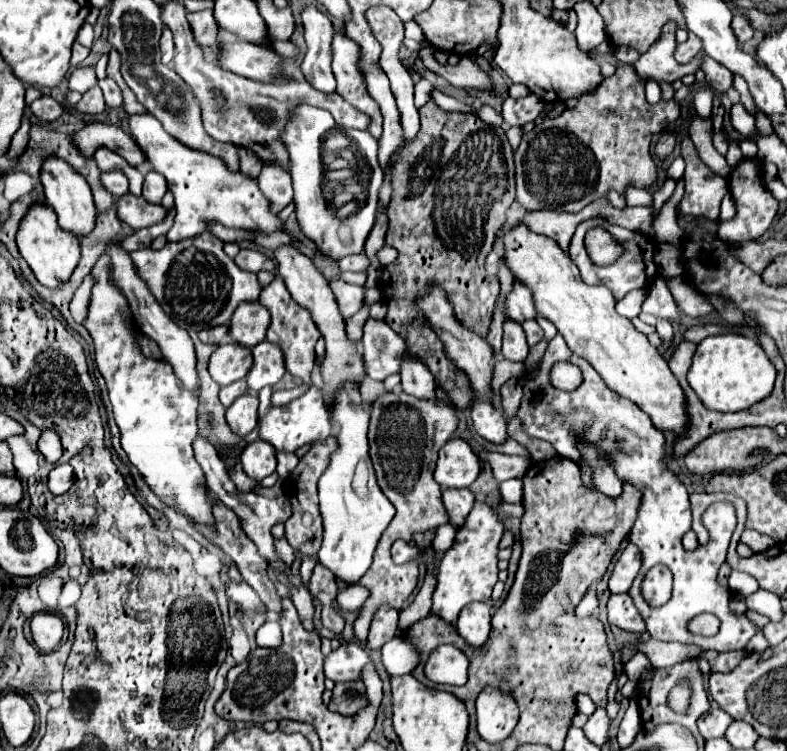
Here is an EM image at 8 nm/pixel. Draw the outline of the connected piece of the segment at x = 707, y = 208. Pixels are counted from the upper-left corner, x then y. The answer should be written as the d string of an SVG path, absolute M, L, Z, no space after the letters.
M689 136L681 138L681 156L687 162L683 180L685 196L679 204L681 216L705 216L711 220L719 218L719 204L727 194L727 180L715 176L697 156L697 150Z

